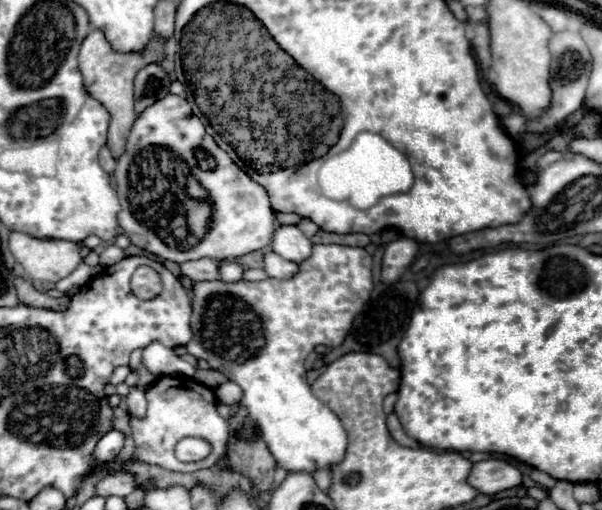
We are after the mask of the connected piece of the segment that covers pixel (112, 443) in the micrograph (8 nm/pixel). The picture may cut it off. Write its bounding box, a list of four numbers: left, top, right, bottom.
[93,429,123,463]

